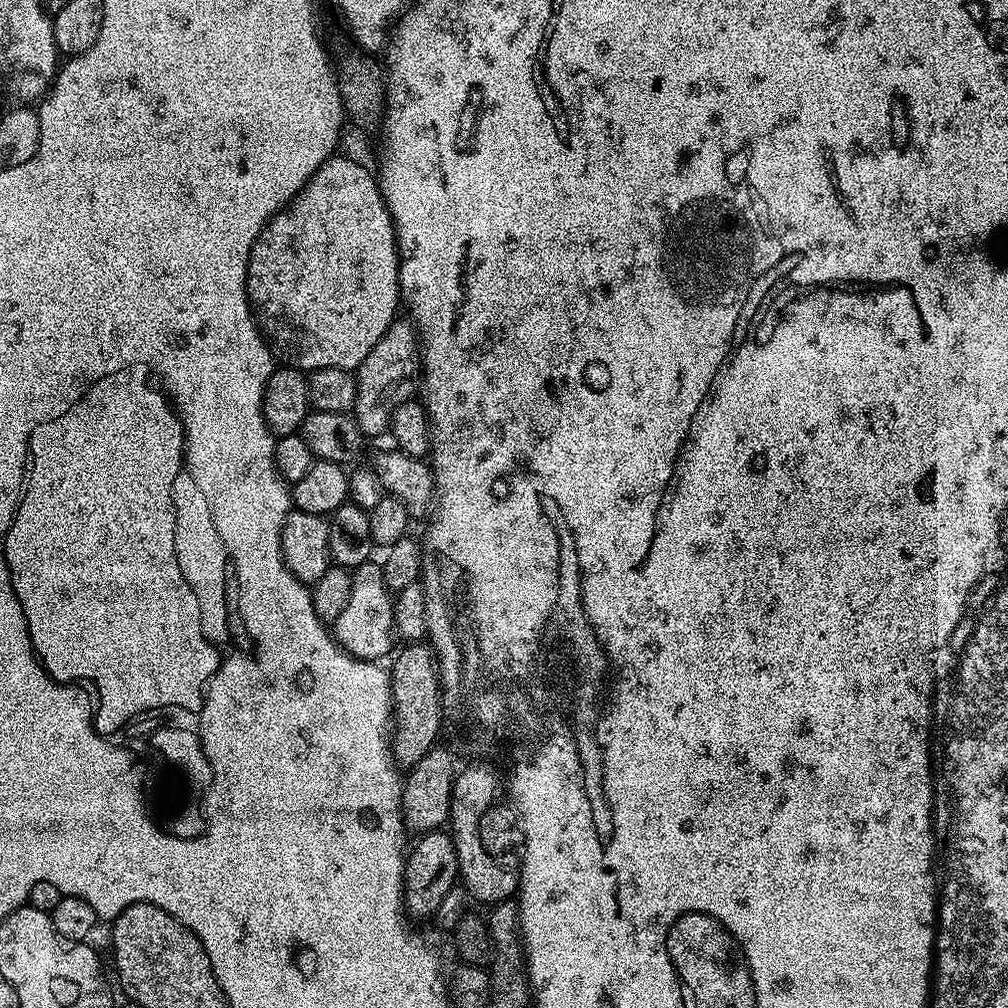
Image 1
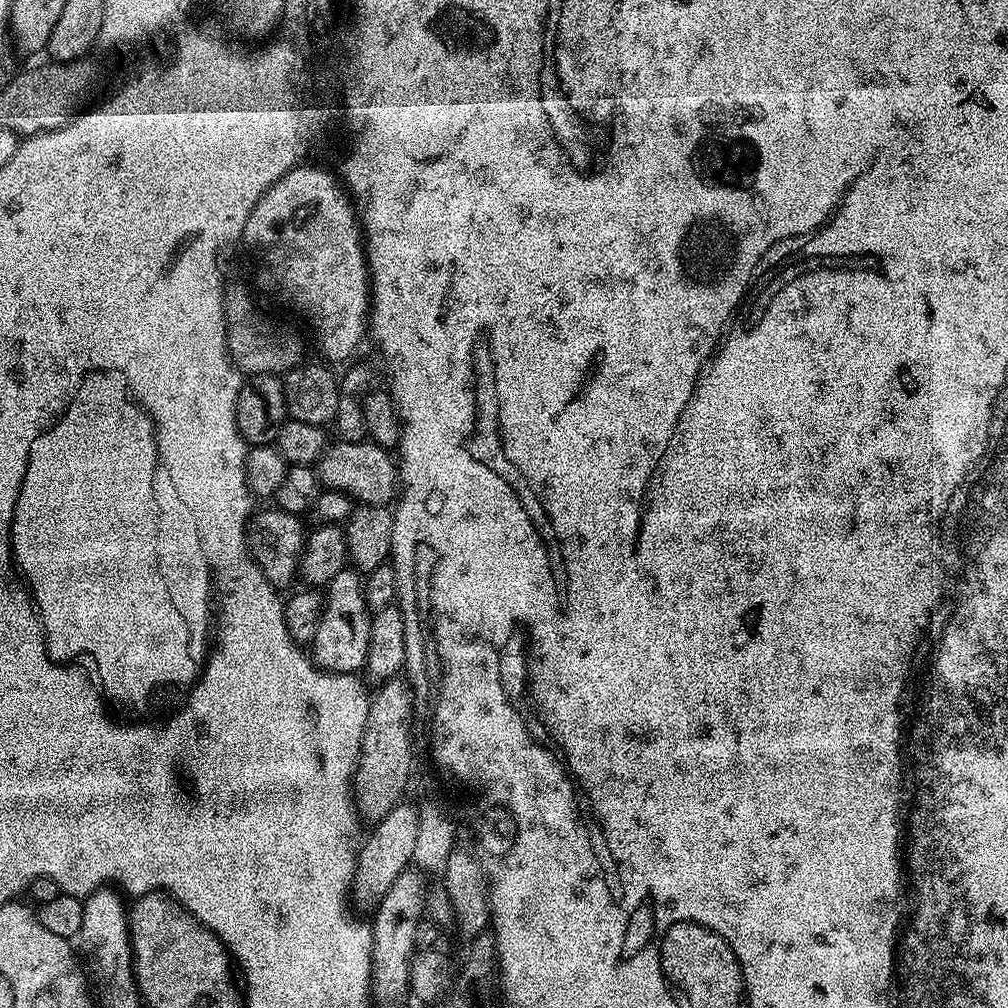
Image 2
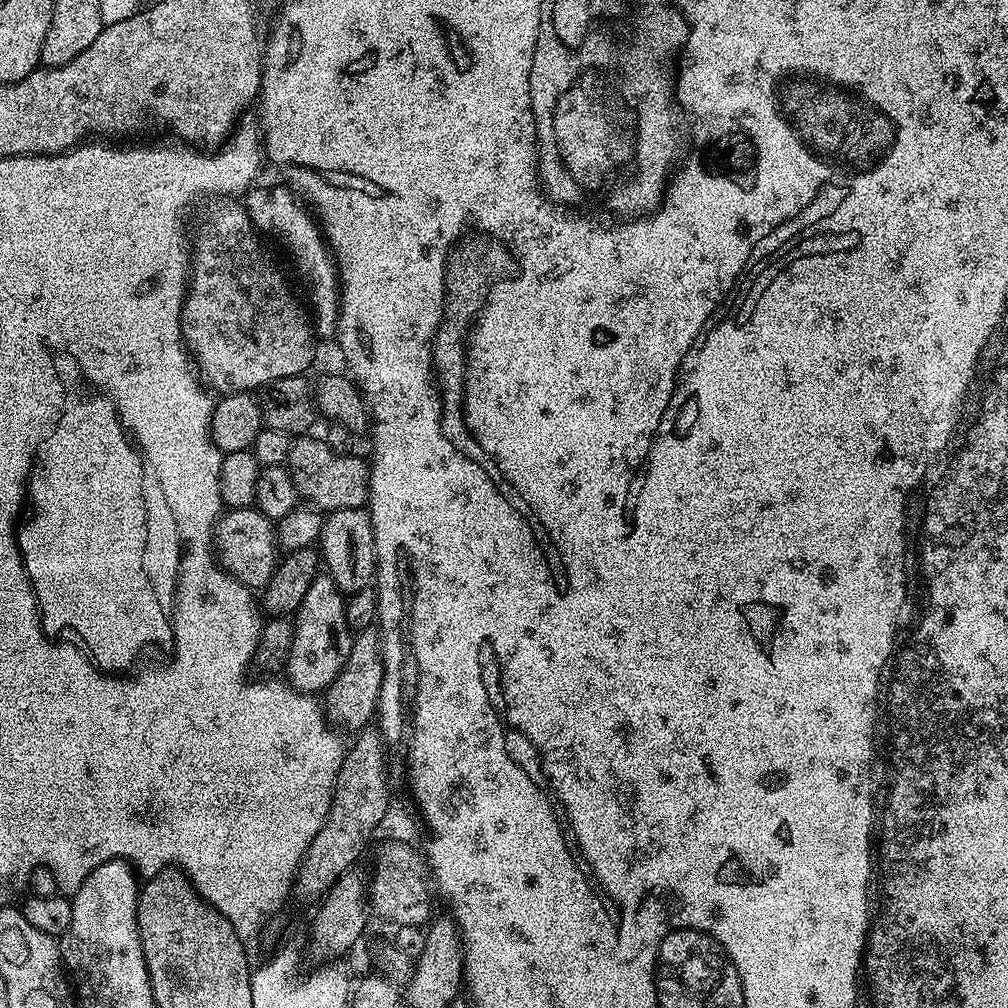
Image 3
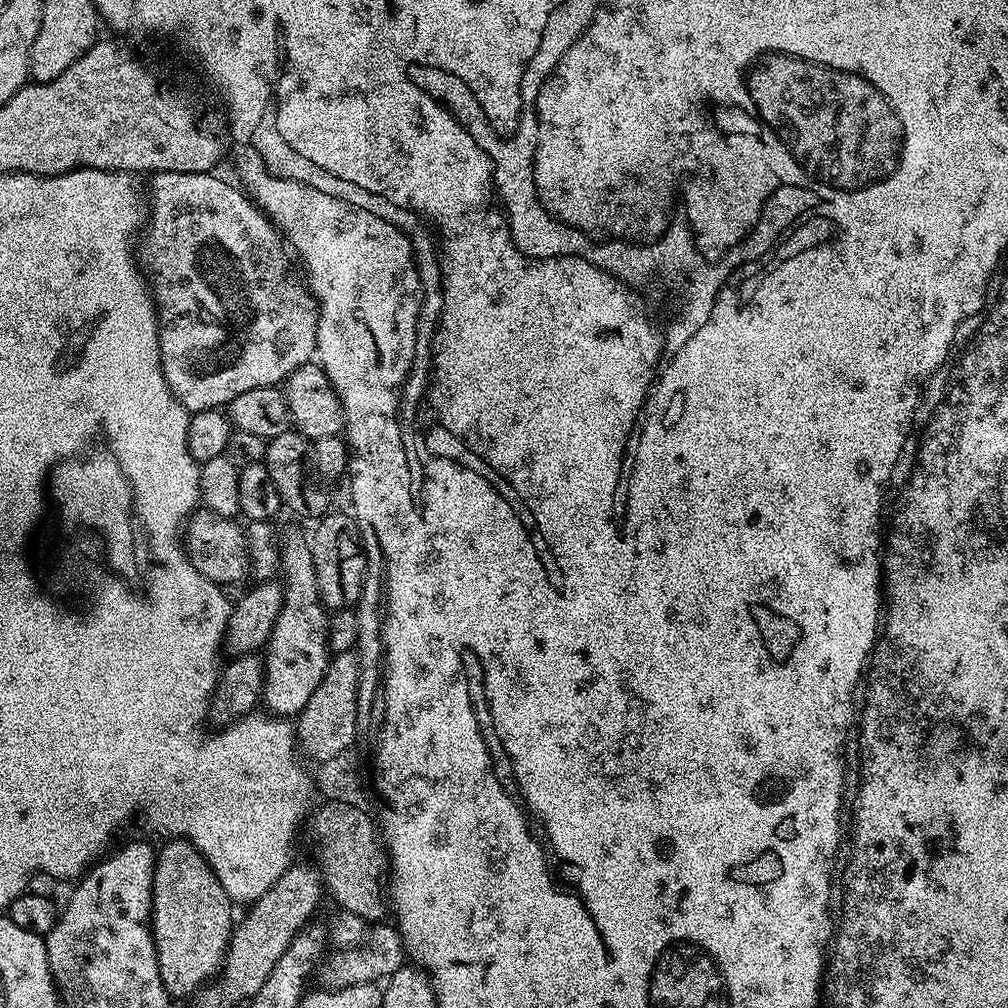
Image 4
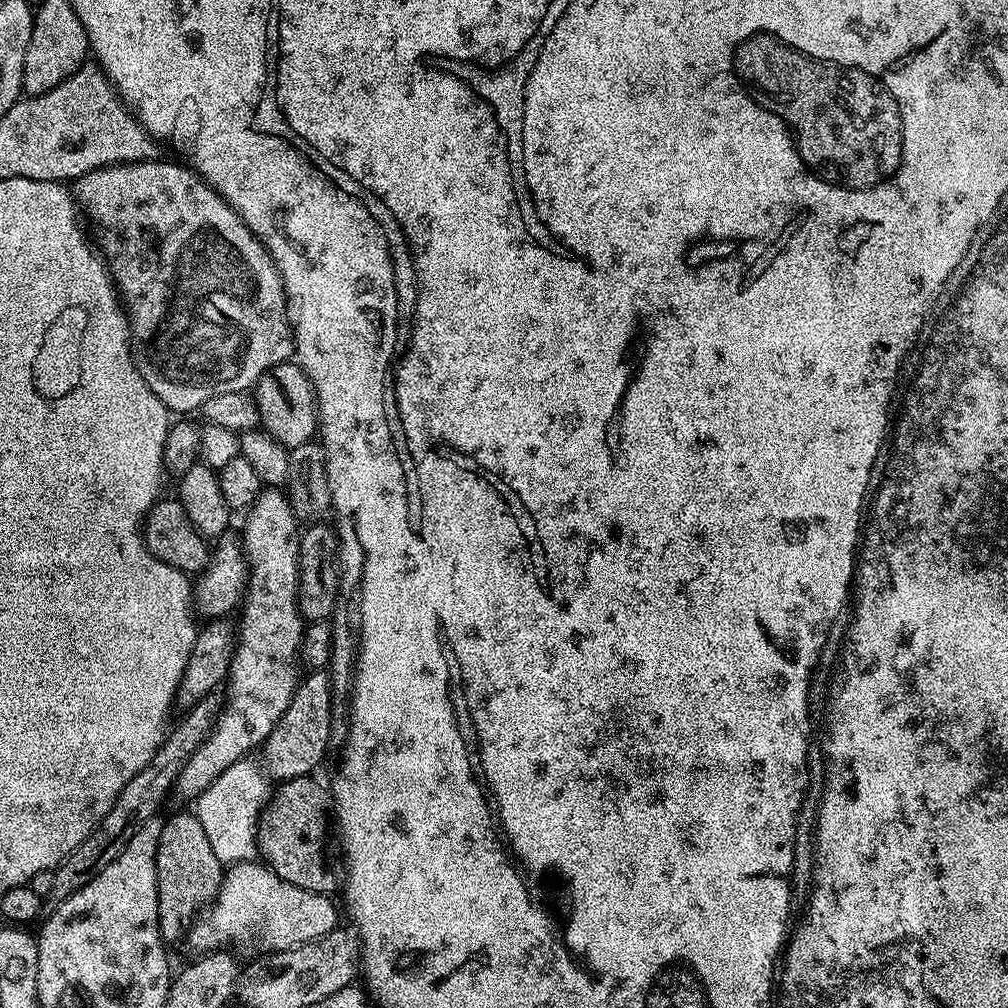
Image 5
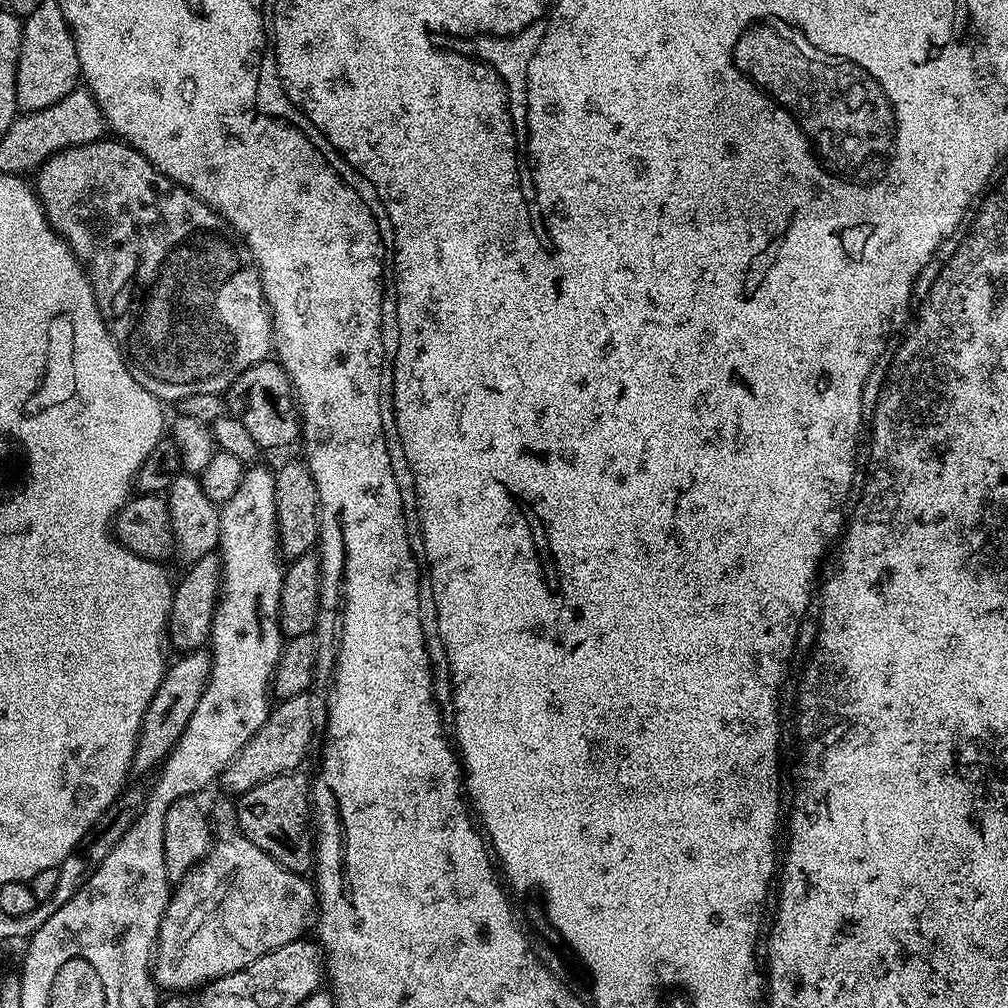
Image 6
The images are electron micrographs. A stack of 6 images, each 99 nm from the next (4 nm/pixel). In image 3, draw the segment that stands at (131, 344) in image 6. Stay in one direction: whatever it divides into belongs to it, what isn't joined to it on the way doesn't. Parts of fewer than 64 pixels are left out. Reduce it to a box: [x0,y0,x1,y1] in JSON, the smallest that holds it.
[181,202,314,394]

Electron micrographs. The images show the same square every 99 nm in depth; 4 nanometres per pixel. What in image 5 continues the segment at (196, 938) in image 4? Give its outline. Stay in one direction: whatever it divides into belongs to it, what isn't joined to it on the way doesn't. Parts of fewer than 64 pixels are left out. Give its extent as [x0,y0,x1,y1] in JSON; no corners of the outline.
[156,811,225,942]

